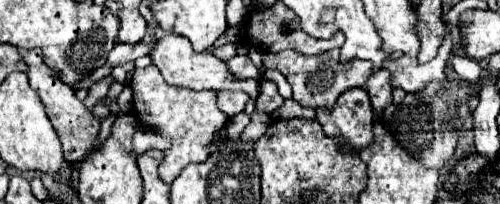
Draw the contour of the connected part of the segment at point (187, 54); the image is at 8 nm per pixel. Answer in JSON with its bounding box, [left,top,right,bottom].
[152,35,260,115]

